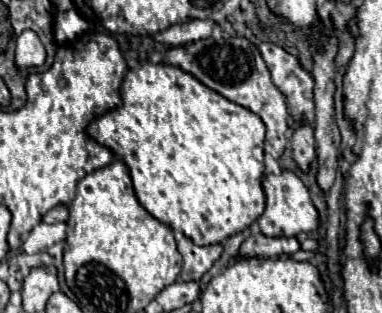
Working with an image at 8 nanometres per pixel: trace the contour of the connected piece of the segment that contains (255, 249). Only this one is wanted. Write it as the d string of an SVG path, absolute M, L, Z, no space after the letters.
M256 234L250 236L242 248L240 254L250 258L250 256L260 256L260 258L272 258L272 256L280 256L280 254L292 254L300 248L298 240L295 237L291 238L276 238L267 237L264 234Z

